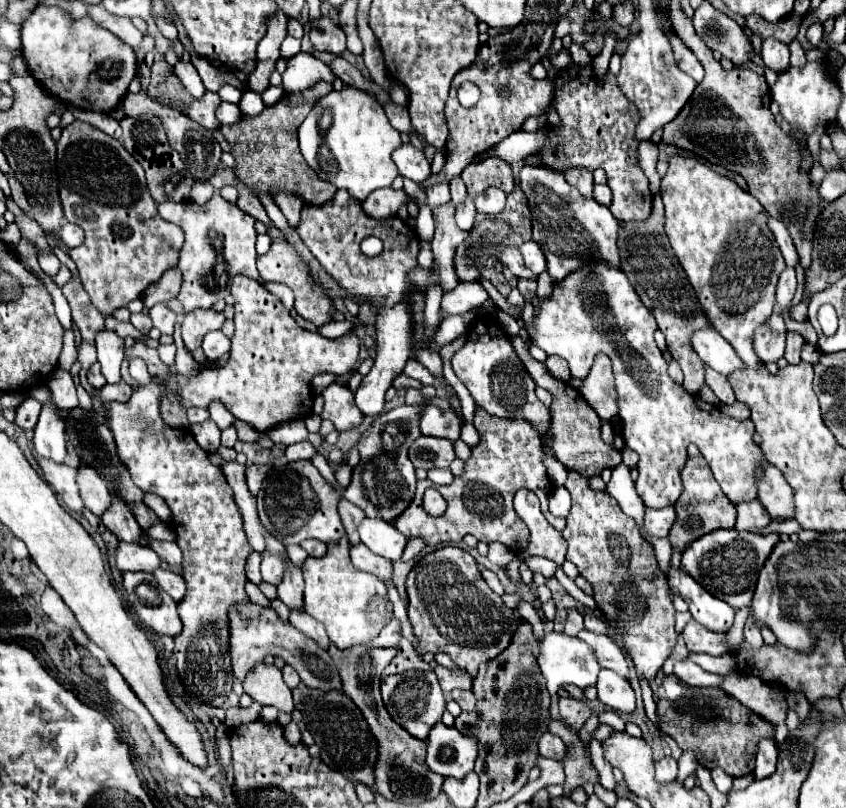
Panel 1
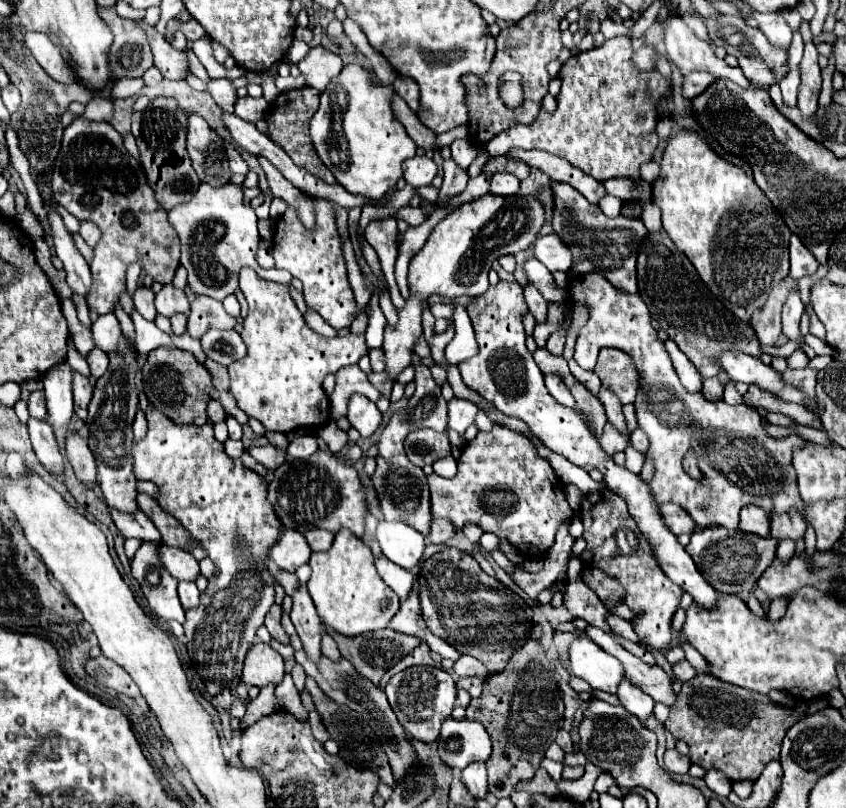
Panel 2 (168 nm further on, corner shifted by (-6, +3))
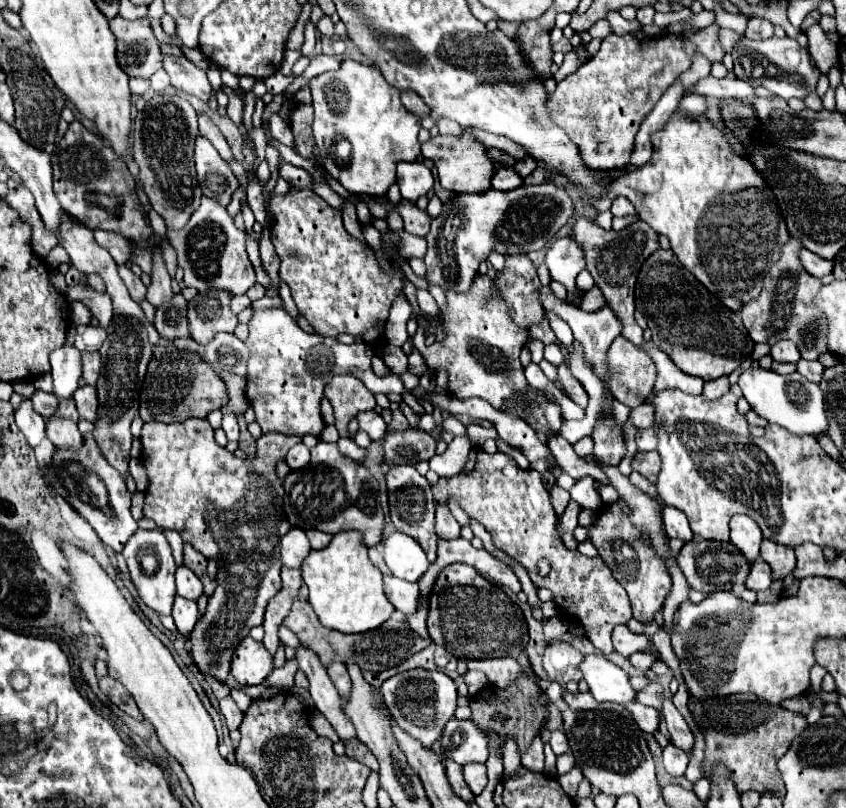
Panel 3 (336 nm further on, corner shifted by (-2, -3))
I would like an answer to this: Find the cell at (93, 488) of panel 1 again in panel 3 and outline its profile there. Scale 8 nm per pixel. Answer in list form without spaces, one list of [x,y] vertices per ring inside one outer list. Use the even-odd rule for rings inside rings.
[[[49,417],[45,421],[45,431],[47,431],[47,437],[53,441],[55,447],[79,449],[79,445],[83,445],[83,437],[77,429],[77,423],[71,419]]]

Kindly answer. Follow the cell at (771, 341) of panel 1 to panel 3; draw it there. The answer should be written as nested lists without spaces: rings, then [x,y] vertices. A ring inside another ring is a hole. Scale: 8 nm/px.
[[[789,237],[789,241],[781,247],[781,259],[769,269],[763,291],[757,299],[745,303],[739,311],[741,321],[745,329],[749,331],[751,339],[755,343],[767,343],[773,345],[779,339],[791,339],[799,345],[799,351],[807,355],[807,361],[817,361],[821,353],[827,353],[827,321],[817,311],[813,299],[823,287],[823,283],[815,277],[811,277],[801,261],[799,251],[803,249],[803,243],[795,237]]]

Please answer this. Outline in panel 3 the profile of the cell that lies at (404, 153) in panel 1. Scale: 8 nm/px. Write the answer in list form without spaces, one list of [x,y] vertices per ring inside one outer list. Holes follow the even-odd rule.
[[[399,163],[397,165],[397,185],[403,199],[417,201],[421,195],[427,195],[433,187],[433,173],[423,163]]]

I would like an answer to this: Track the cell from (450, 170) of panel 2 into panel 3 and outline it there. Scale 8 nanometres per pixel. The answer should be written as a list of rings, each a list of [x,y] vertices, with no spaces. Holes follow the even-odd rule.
[[[463,129],[461,135],[437,135],[431,137],[427,143],[421,145],[423,157],[429,157],[437,171],[439,181],[447,191],[453,193],[483,193],[491,189],[491,177],[493,177],[493,163],[489,157],[489,147],[481,143],[471,129]]]

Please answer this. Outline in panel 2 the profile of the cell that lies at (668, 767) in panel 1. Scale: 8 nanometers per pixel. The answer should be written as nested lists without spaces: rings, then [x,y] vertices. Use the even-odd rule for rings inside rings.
[[[677,749],[665,751],[665,767],[669,773],[687,773],[689,765],[691,765],[691,761],[687,757],[683,757],[681,753],[677,753]]]

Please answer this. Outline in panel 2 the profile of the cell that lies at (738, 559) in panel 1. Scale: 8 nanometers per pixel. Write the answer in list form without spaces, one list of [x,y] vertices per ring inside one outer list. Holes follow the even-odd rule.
[[[707,527],[691,533],[691,543],[685,549],[693,557],[703,579],[715,587],[717,593],[739,595],[743,601],[747,601],[749,593],[757,585],[757,579],[773,563],[777,543],[779,541],[773,537],[759,537],[741,529],[729,531],[727,527]]]

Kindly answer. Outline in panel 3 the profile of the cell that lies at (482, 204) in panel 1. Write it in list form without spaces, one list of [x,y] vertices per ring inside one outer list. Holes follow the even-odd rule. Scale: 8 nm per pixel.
[[[501,167],[493,179],[493,189],[499,189],[499,191],[511,191],[511,189],[517,189],[519,185],[523,185],[523,179],[515,173],[513,167]]]

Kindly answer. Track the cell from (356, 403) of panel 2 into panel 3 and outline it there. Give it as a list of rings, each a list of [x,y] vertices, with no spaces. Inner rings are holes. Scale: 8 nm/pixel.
[[[363,411],[363,413],[357,415],[357,419],[359,419],[359,429],[367,431],[373,441],[381,439],[385,435],[385,431],[387,431],[387,425],[385,425],[383,417],[379,413],[375,413],[375,411]]]

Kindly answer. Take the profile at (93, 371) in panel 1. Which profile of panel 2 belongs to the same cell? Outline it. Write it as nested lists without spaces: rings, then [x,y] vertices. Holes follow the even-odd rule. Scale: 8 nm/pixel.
[[[97,347],[87,355],[87,363],[89,363],[89,367],[91,367],[91,375],[93,377],[101,377],[101,375],[105,375],[107,373],[107,369],[109,369],[109,357],[103,353],[103,351],[99,351]]]

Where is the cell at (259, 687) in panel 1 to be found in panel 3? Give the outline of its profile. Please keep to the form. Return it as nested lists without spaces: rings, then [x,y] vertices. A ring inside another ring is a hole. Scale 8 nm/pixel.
[[[245,637],[231,659],[231,675],[237,683],[243,687],[247,685],[259,685],[267,679],[267,675],[273,671],[273,657],[263,647],[261,641],[255,641],[253,637]]]

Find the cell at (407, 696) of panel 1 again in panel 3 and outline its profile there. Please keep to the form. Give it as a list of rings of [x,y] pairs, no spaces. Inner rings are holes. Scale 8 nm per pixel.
[[[411,669],[383,681],[379,691],[385,697],[387,709],[391,711],[399,727],[411,733],[415,739],[419,739],[427,747],[439,741],[445,723],[455,715],[455,709],[457,709],[457,687],[453,679],[441,671]]]

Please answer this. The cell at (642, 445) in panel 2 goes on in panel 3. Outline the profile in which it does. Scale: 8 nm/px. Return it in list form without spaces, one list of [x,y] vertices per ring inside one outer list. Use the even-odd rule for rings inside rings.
[[[653,427],[641,429],[641,431],[637,433],[637,449],[641,449],[641,451],[657,449],[657,431],[655,431]]]

